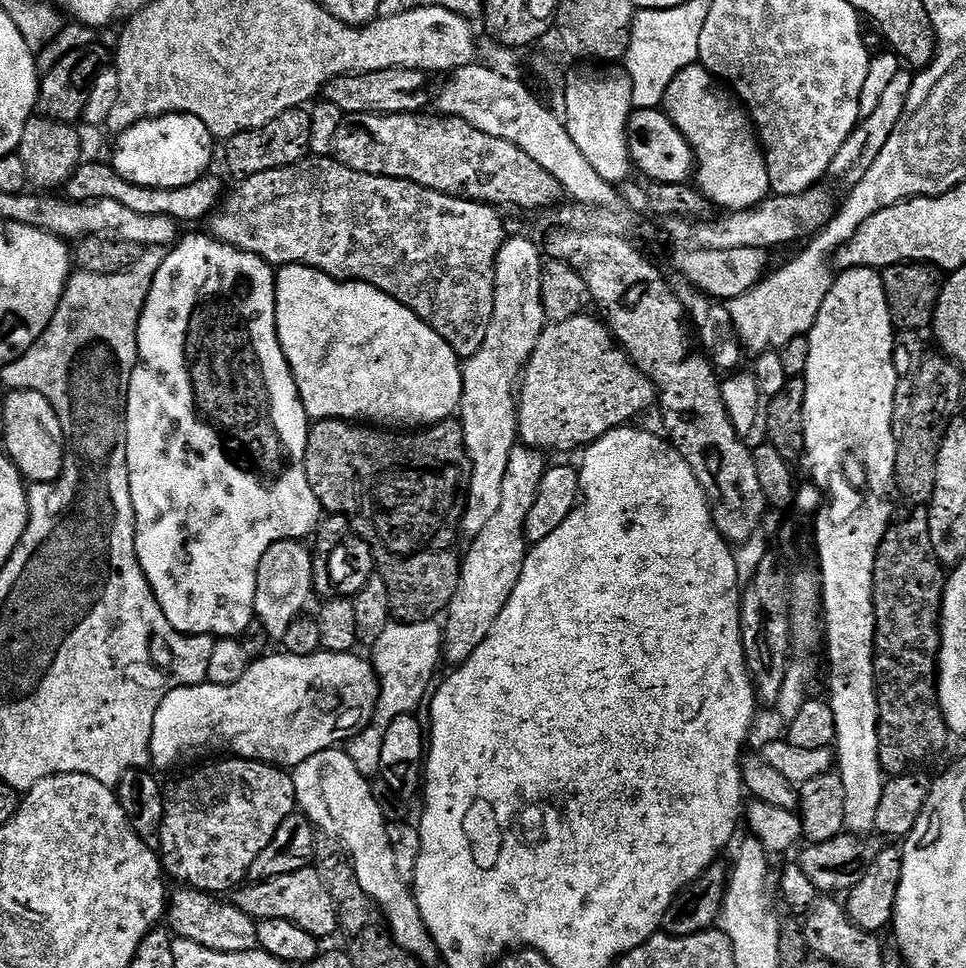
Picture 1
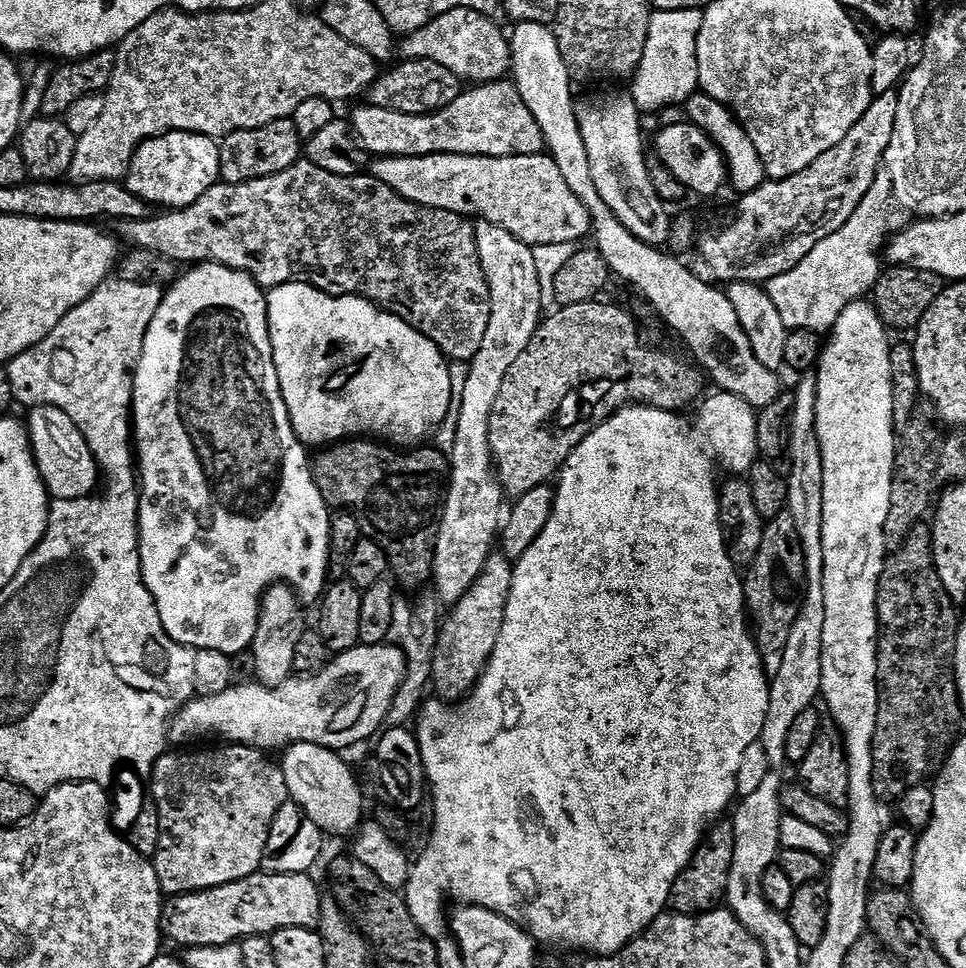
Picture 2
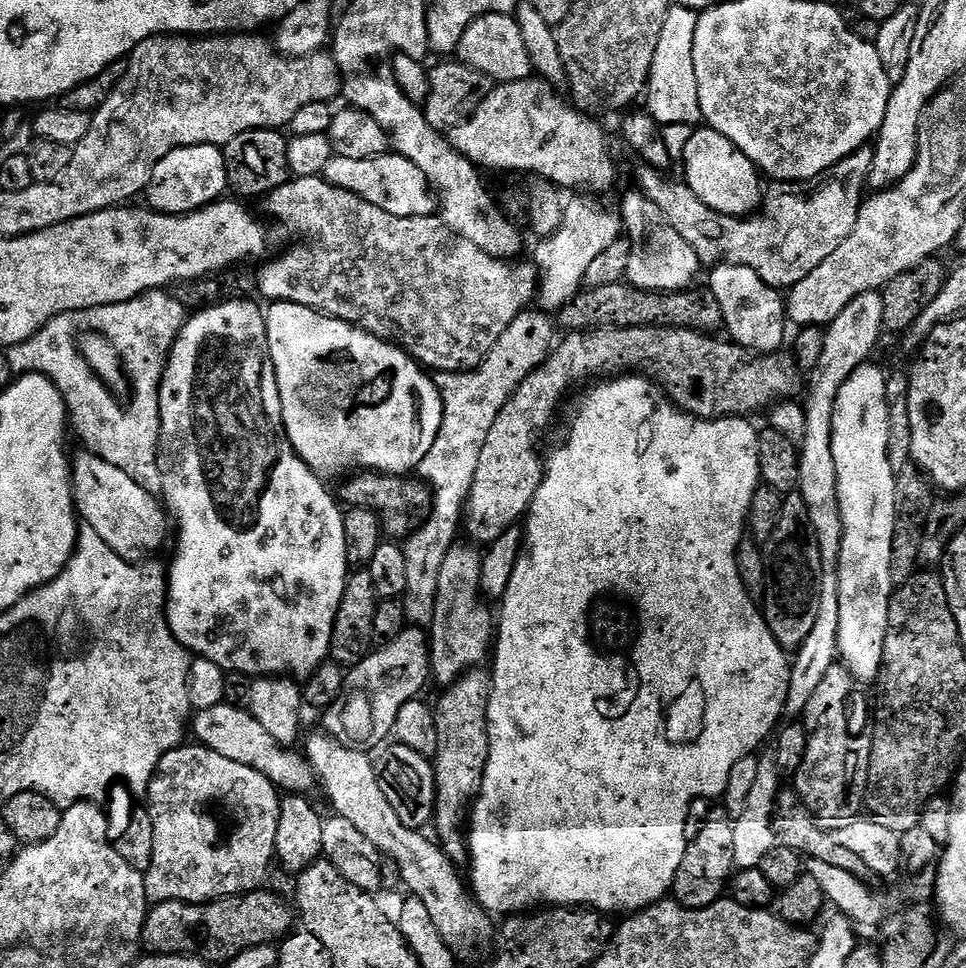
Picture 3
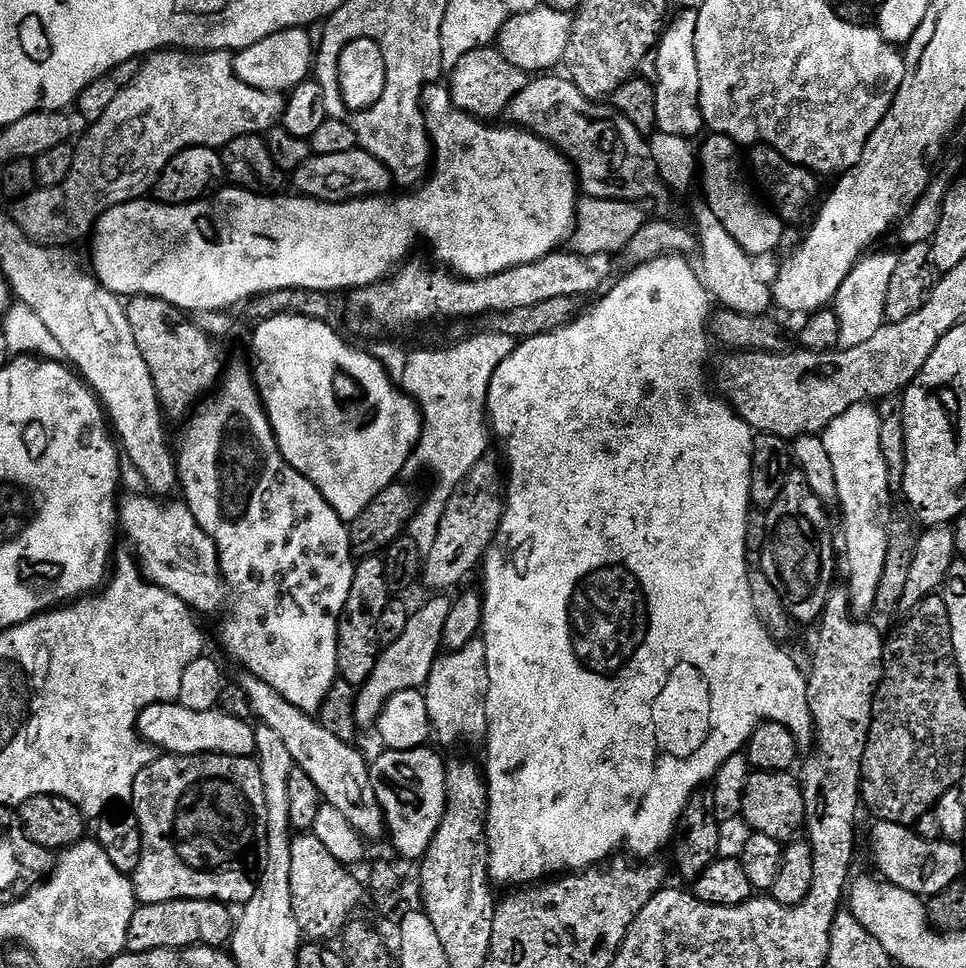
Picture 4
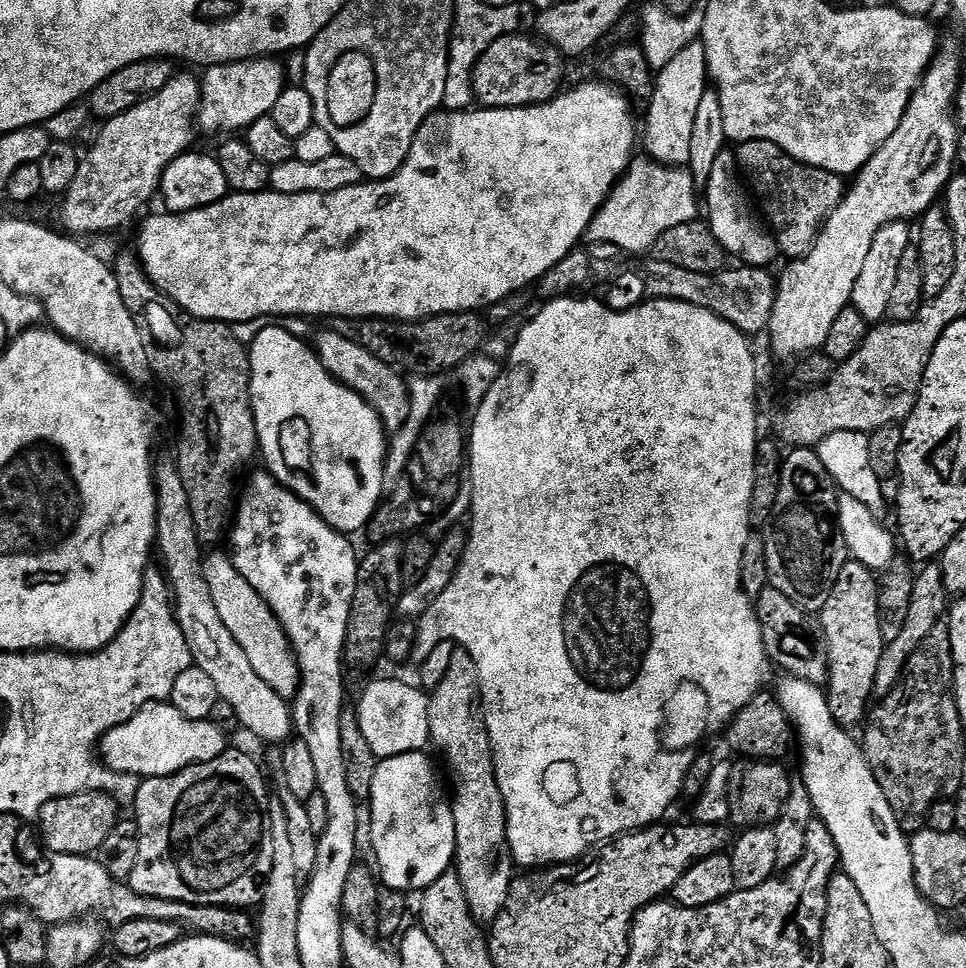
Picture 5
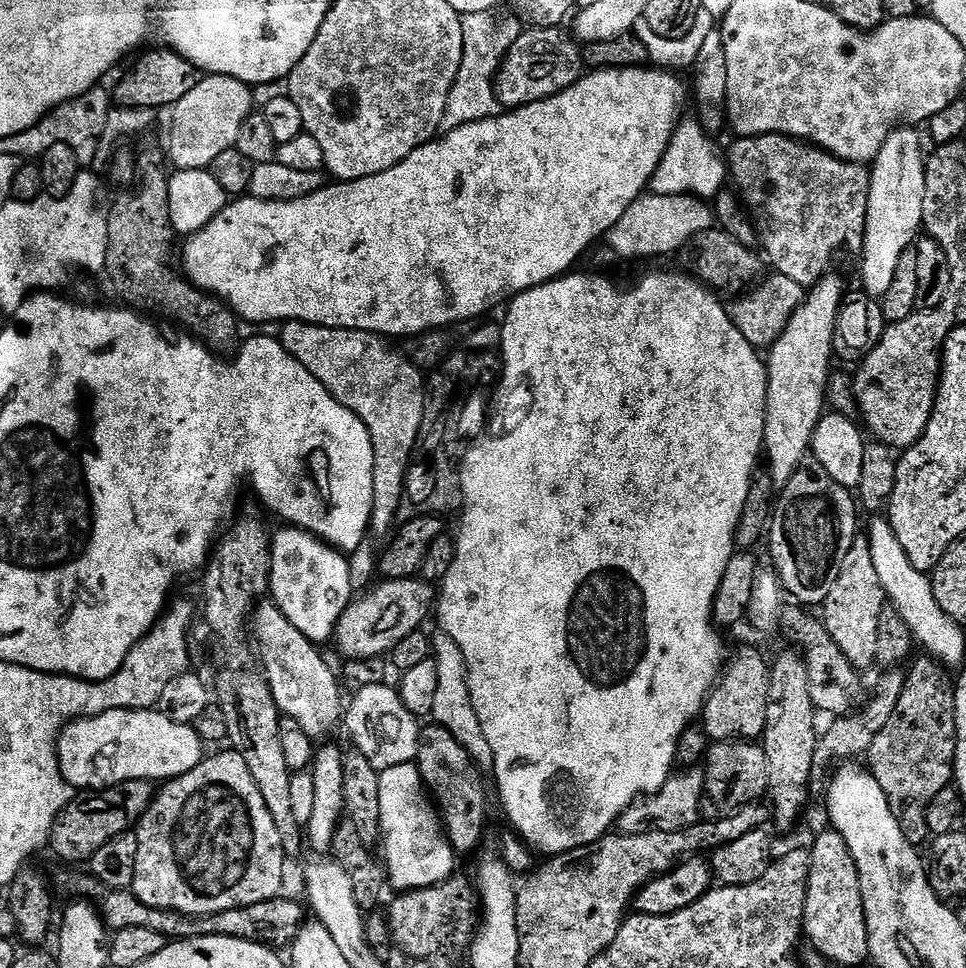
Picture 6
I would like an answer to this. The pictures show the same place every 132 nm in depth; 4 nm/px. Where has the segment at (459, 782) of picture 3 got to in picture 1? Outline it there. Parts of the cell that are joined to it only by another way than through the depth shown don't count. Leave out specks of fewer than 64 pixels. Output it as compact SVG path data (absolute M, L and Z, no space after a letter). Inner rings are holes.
M527 446L513 448L506 466L506 478L502 478L502 502L498 506L498 514L486 522L486 526L474 537L468 556L466 552L463 557L458 590L446 609L448 621L442 624L442 656L452 666L465 664L470 654L482 646L498 622L498 614L502 614L510 594L514 594L514 586L518 586L524 559L530 551L530 545L524 539L526 518L530 514L530 506L534 506L534 498L538 498L538 486L546 471L543 458L537 449Z

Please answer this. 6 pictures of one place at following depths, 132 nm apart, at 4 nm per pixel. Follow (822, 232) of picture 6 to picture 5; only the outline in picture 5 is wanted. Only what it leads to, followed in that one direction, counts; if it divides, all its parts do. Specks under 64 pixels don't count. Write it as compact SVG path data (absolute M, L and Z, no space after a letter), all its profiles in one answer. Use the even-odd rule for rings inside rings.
M746 142L735 149L735 154L739 171L754 200L756 195L755 203L758 208L760 203L763 219L776 238L779 255L788 256L789 261L799 260L814 246L830 213L844 201L845 177L799 164L774 142Z

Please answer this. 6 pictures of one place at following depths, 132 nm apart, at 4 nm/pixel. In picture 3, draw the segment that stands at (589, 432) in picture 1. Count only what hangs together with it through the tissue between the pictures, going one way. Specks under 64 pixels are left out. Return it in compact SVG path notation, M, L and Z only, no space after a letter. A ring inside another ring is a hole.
M593 328L584 332L569 331L565 336L565 340L561 344L559 341L548 353L544 363L539 364L509 396L498 418L494 418L490 434L486 434L486 442L482 442L472 488L468 492L466 515L462 520L463 527L466 530L468 527L467 539L477 545L492 544L505 530L517 527L521 523L522 517L532 504L538 486L544 480L546 464L542 456L540 460L539 454L536 453L536 439L539 438L540 431L555 418L560 399L583 380L595 381L597 378L615 378L621 374L643 374L657 384L677 408L702 420L744 418L752 414L748 412L756 412L764 407L767 409L781 400L795 397L795 392L799 393L802 388L802 369L791 355L753 355L747 348L731 339L716 340L720 338L689 328Z

